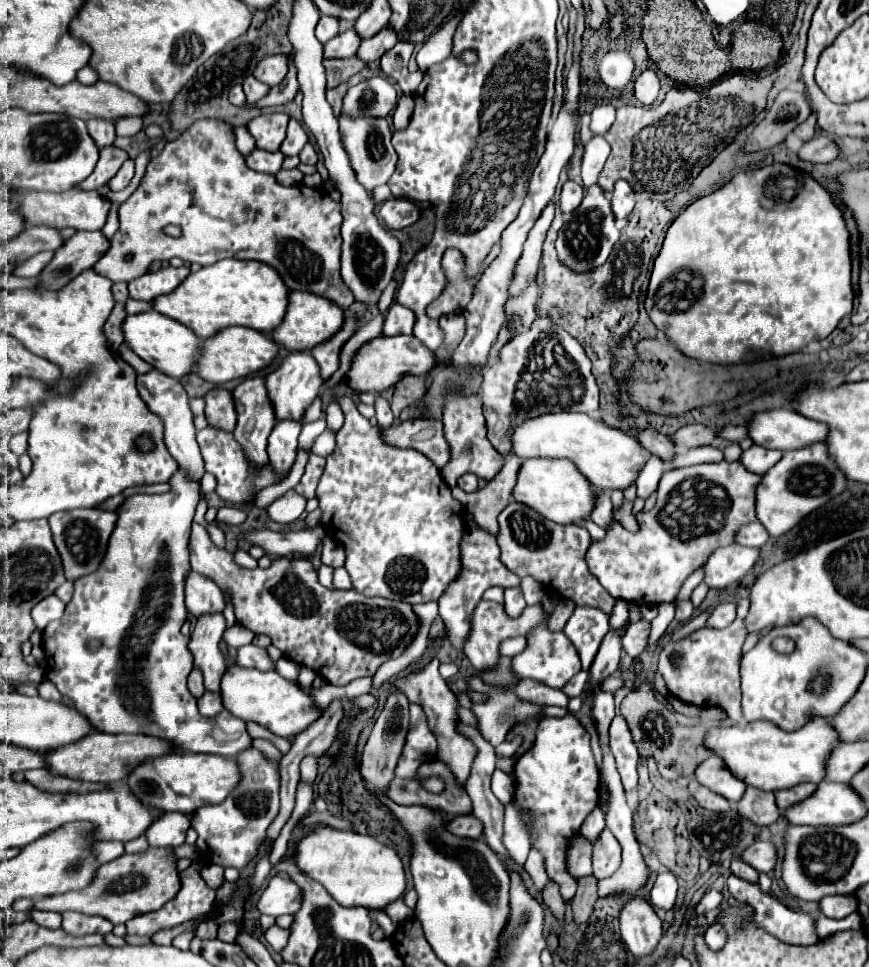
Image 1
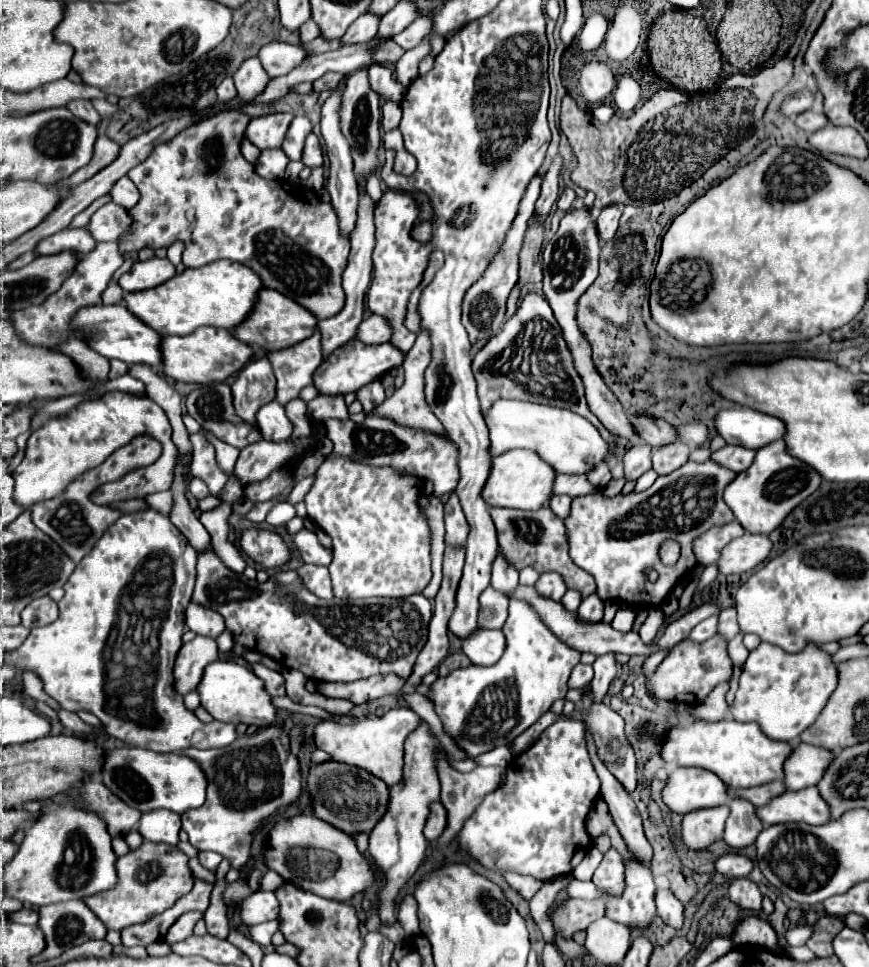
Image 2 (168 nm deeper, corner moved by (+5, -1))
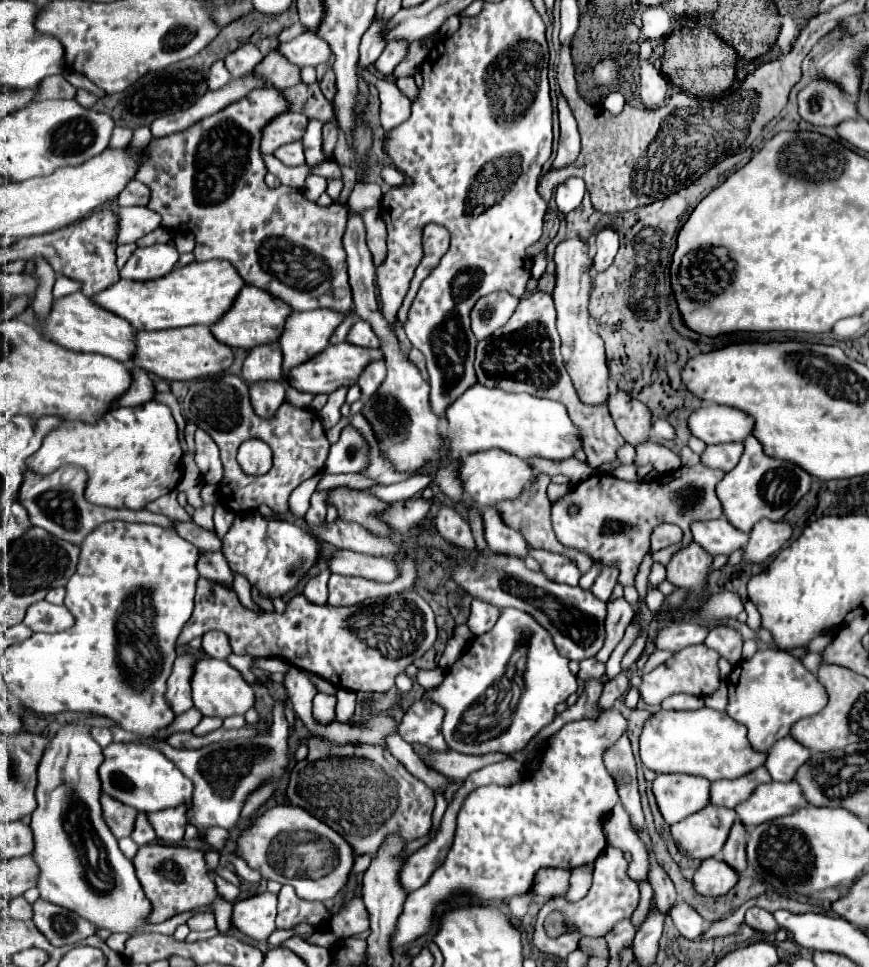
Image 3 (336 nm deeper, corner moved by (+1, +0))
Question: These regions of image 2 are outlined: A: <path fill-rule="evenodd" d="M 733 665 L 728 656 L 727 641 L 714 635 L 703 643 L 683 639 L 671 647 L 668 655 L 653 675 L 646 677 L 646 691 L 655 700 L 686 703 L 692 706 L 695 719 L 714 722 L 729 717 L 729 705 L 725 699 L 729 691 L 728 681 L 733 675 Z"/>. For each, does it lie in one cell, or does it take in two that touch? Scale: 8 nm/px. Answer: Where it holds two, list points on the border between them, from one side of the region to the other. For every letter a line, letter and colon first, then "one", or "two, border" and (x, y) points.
A: two, border (727, 682), (720, 682), (699, 703), (692, 707)

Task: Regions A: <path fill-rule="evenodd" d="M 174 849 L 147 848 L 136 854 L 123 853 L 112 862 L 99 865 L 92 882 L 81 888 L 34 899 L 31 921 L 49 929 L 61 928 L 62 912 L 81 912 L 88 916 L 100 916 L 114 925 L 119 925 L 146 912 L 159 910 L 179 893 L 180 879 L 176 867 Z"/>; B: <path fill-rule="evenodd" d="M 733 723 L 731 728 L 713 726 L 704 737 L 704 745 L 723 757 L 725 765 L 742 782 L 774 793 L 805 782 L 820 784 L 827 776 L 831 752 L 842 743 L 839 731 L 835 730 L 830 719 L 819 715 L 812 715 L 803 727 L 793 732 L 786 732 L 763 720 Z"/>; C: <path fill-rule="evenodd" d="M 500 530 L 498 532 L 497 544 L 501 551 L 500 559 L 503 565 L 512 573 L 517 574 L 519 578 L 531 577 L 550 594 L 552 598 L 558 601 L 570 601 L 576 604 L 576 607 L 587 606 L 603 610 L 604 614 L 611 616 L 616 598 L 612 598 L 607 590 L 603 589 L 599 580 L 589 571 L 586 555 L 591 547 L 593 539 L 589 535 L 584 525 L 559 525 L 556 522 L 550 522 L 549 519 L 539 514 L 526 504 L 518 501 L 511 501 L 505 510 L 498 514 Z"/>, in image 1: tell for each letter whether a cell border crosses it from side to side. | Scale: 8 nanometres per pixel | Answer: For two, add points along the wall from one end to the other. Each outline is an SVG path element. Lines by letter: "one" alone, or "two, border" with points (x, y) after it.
A: two, border (33, 909), (57, 911), (60, 914)
B: one
C: one

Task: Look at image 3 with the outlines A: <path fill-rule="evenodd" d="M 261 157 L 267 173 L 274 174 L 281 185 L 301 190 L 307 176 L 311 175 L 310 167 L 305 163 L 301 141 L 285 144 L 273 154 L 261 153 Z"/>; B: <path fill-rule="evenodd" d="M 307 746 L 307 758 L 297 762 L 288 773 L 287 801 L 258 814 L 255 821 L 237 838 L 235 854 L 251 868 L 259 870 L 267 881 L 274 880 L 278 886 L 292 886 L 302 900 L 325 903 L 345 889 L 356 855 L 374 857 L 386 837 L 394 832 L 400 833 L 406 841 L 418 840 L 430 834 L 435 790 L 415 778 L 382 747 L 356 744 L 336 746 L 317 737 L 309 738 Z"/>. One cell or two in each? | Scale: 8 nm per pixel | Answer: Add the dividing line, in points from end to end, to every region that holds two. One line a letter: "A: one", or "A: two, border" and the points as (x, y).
A: two, border (273, 154), (281, 163), (289, 166), (304, 163)
B: two, border (287, 801), (303, 807), (329, 825), (347, 841), (355, 855)

